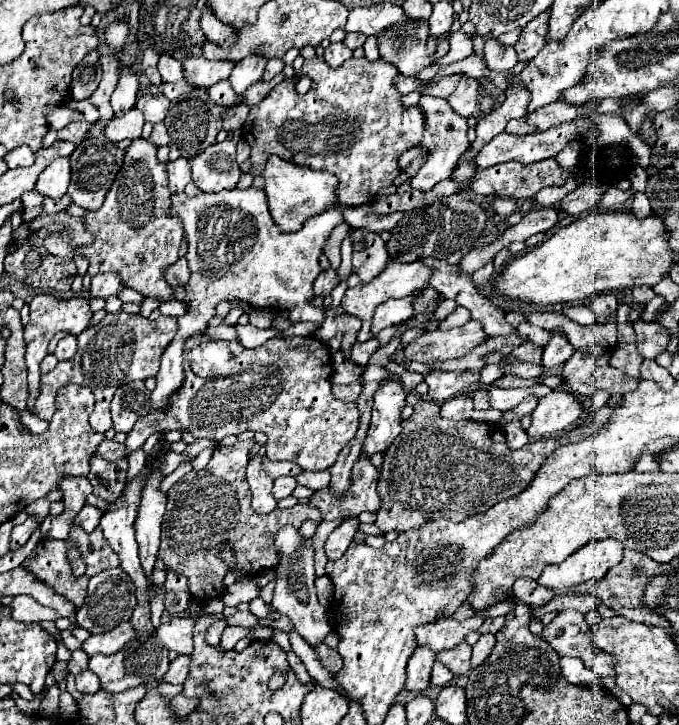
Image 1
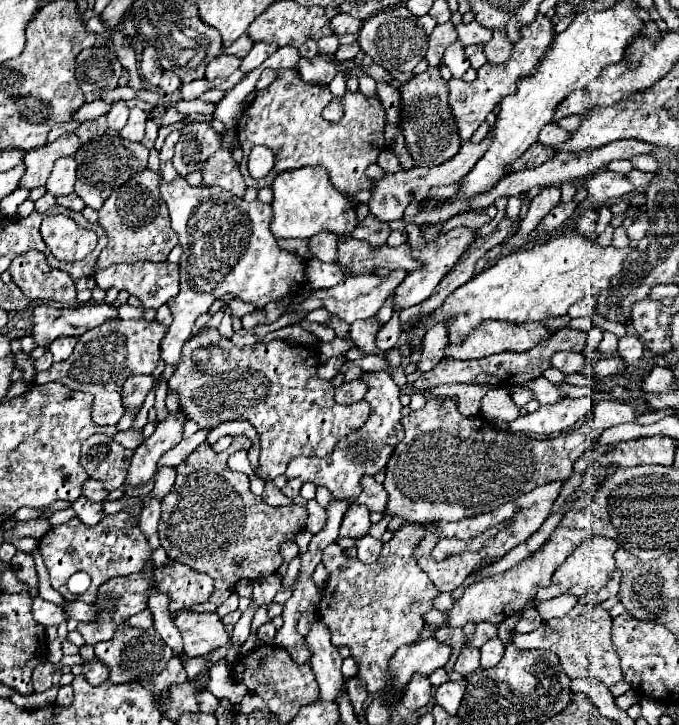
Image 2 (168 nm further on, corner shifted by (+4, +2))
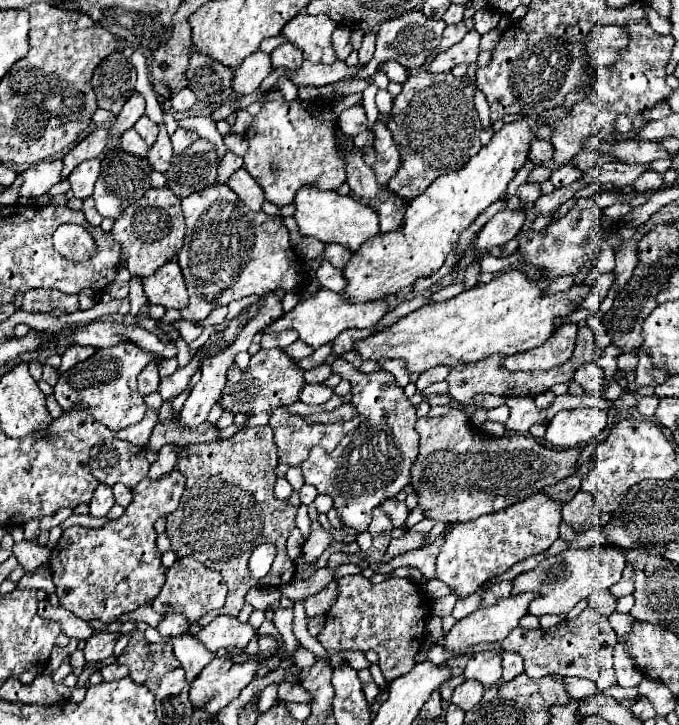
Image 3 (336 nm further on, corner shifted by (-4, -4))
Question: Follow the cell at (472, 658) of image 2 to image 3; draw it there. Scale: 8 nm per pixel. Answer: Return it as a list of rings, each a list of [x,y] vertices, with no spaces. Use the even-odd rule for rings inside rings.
[[[481,651],[471,655],[467,667],[465,667],[465,679],[477,679],[485,687],[493,687],[501,683],[503,675],[503,663],[501,663],[501,651]]]

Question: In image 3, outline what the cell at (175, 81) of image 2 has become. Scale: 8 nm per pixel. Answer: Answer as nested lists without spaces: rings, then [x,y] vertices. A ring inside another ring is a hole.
[[[183,89],[179,91],[175,97],[171,97],[171,107],[177,111],[177,113],[185,113],[189,111],[193,105],[195,105],[195,93],[191,89]]]

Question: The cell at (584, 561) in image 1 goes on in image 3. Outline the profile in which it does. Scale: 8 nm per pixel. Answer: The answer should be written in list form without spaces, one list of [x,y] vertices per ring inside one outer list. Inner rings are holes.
[[[599,547],[599,549],[567,549],[561,555],[545,557],[535,569],[525,571],[513,579],[511,595],[533,591],[539,597],[531,601],[529,613],[535,617],[543,615],[559,615],[569,613],[571,607],[575,607],[577,601],[587,599],[593,591],[609,589],[621,579],[621,573],[625,569],[625,555],[623,551],[611,549],[611,547]]]

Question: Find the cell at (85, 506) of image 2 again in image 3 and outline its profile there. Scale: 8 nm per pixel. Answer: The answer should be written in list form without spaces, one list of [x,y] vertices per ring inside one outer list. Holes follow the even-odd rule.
[[[99,483],[97,489],[95,489],[95,495],[89,503],[91,507],[91,515],[93,517],[105,517],[107,511],[115,505],[115,497],[113,497],[113,489],[109,485],[103,485]]]

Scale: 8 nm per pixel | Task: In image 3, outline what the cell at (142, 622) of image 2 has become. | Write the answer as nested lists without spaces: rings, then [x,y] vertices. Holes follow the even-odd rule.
[[[171,613],[171,615],[165,615],[165,617],[163,617],[163,621],[159,623],[157,631],[159,631],[161,635],[175,637],[175,635],[183,635],[183,633],[187,633],[189,625],[191,625],[191,623],[187,621],[187,617],[181,617],[181,615]]]

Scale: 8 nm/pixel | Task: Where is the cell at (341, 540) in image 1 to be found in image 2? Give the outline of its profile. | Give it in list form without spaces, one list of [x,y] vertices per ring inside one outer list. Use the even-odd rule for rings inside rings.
[[[351,505],[343,517],[341,529],[339,529],[339,537],[351,537],[351,539],[359,539],[367,535],[367,529],[371,527],[369,521],[369,509],[363,505]]]

